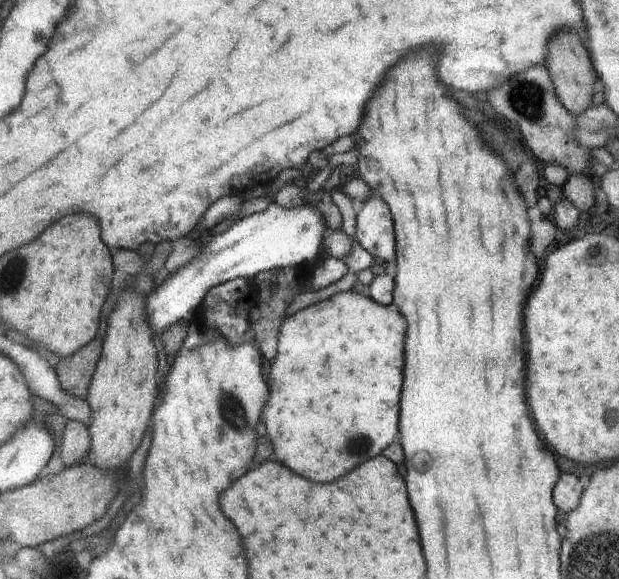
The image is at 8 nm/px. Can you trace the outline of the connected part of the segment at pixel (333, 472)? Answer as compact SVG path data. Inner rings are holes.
M355 291L338 293L284 320L278 354L271 369L275 381L271 379L271 399L263 415L281 463L311 481L329 483L381 455L397 439L407 327L399 311Z

